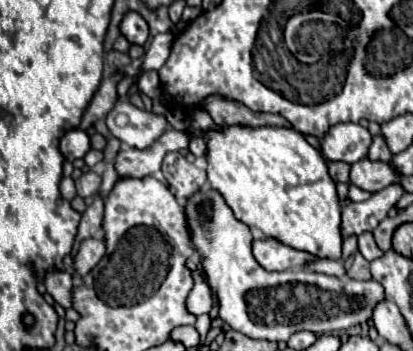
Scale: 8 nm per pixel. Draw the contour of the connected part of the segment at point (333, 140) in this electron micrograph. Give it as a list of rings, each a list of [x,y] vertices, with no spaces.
[[[340,123],[330,127],[320,139],[320,155],[326,161],[344,161],[354,165],[366,157],[370,143],[372,135],[366,127],[358,123]]]

